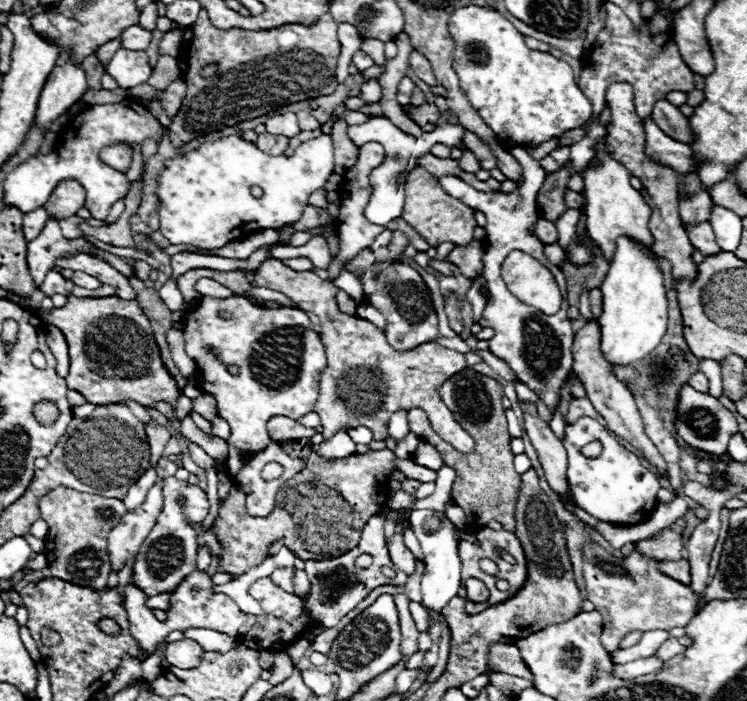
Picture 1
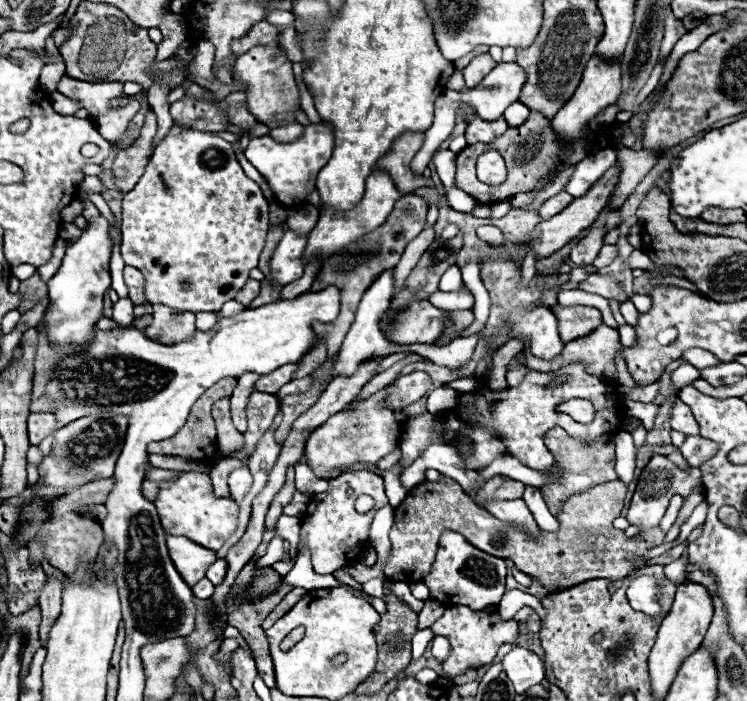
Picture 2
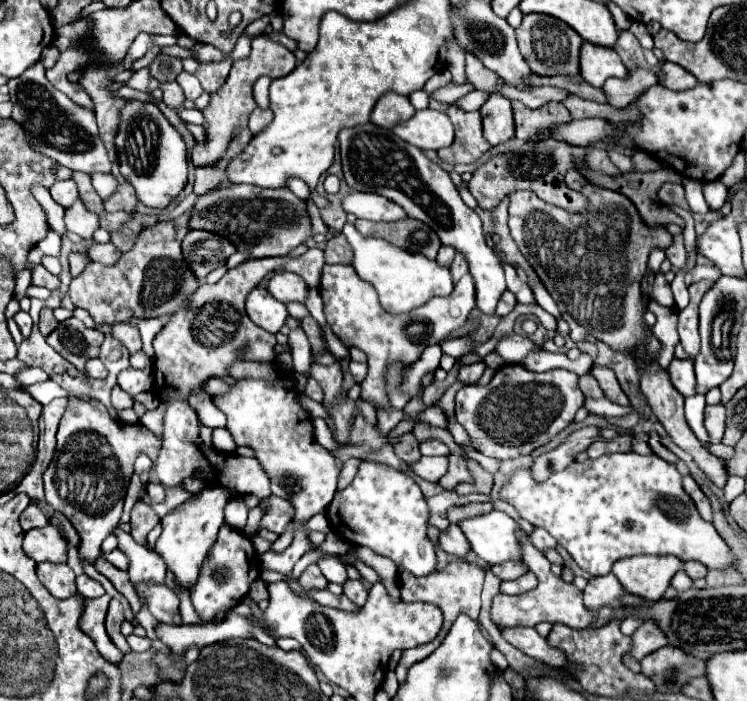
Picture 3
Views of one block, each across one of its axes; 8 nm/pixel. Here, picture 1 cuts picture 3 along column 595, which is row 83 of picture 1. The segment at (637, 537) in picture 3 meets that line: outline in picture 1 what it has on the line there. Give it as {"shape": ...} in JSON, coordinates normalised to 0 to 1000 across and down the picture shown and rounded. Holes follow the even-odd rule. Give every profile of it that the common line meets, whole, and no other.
{"shape":[[[635,6],[613,11],[602,23],[600,43],[610,63],[605,74],[605,94],[616,111],[616,126],[627,137],[635,157],[645,165],[645,171],[661,183],[677,211],[704,208],[704,203],[728,203],[739,194],[752,194],[755,185],[774,183],[793,165],[793,151],[771,123],[766,97],[734,74],[707,68],[701,63],[701,51],[667,14]]]}

